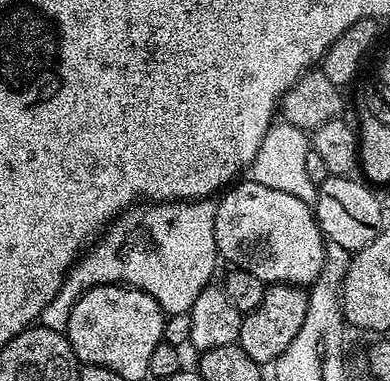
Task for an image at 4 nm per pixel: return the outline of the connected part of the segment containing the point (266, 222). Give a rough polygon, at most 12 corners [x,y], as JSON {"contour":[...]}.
{"contour":[[251,180],[219,195],[210,238],[266,284],[304,288],[326,239],[309,203]]}

